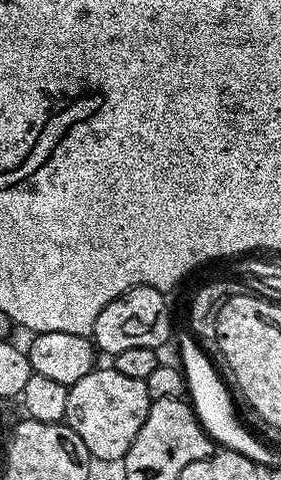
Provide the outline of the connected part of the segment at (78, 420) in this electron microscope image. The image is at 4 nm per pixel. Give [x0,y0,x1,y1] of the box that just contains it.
[65,367,153,461]

